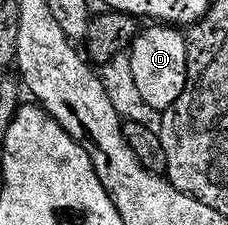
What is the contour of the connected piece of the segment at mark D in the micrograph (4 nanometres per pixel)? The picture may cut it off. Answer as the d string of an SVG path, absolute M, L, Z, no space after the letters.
M154 23L149 26L151 29L143 28L134 39L134 44L128 50L130 57L130 77L134 80L134 89L142 96L142 101L150 109L165 111L180 99L180 95L186 86L188 75L188 51L186 50L186 38L177 28L165 23Z

